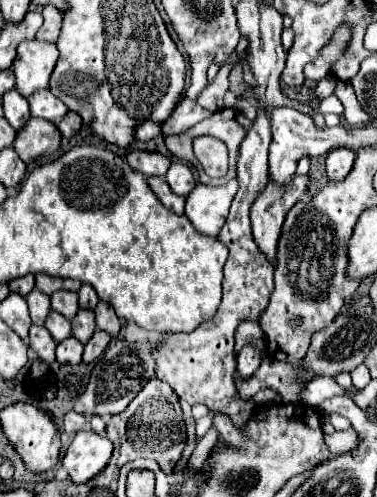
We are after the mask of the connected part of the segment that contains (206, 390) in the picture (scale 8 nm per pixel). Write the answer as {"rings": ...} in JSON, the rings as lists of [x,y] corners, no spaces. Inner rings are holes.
{"rings":[[[258,111],[258,119],[248,131],[246,139],[240,145],[238,159],[238,181],[240,189],[232,201],[230,215],[224,227],[218,233],[218,239],[228,245],[230,255],[224,267],[224,295],[216,315],[196,327],[192,333],[174,333],[152,339],[158,345],[156,355],[156,375],[160,381],[166,381],[180,399],[186,399],[190,405],[204,403],[208,409],[218,409],[234,421],[234,425],[244,425],[252,415],[254,401],[242,401],[236,393],[234,373],[236,373],[236,355],[234,355],[234,333],[240,321],[250,319],[258,321],[258,315],[268,305],[268,297],[274,289],[274,265],[256,249],[256,241],[252,241],[250,229],[250,205],[256,199],[256,193],[264,189],[264,181],[268,179],[268,147],[270,135],[270,119]],[[264,135],[264,137],[260,137]]]}

